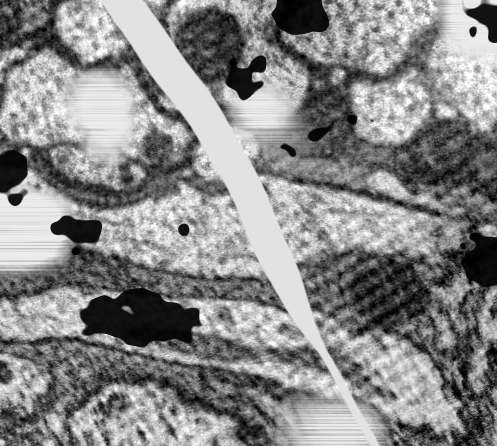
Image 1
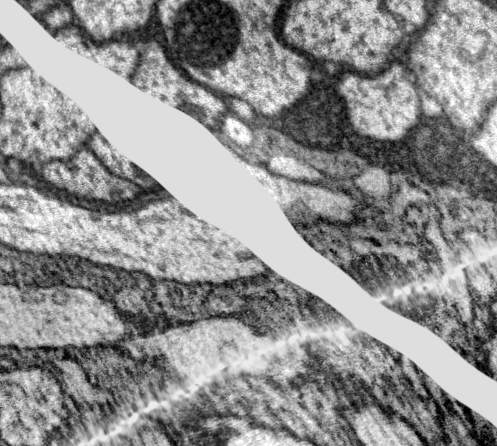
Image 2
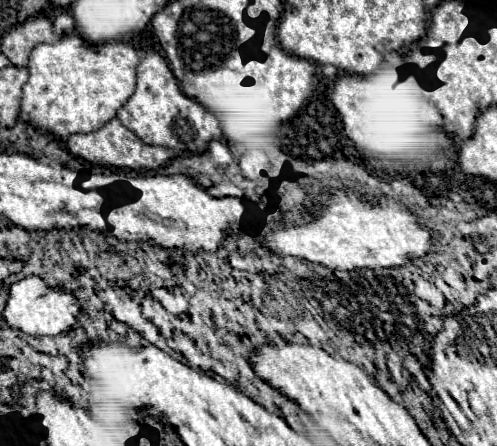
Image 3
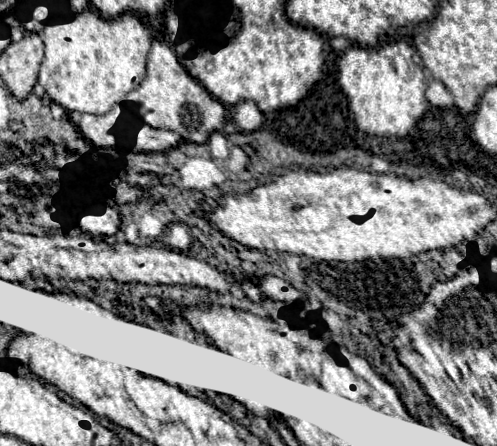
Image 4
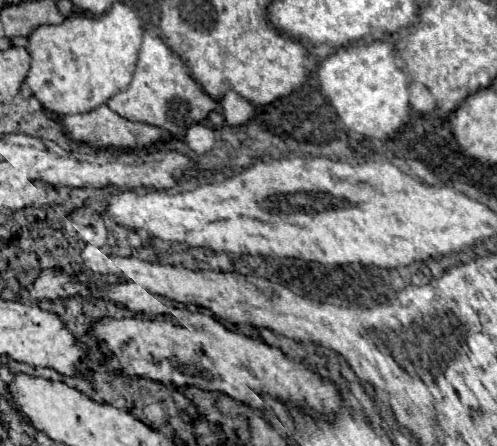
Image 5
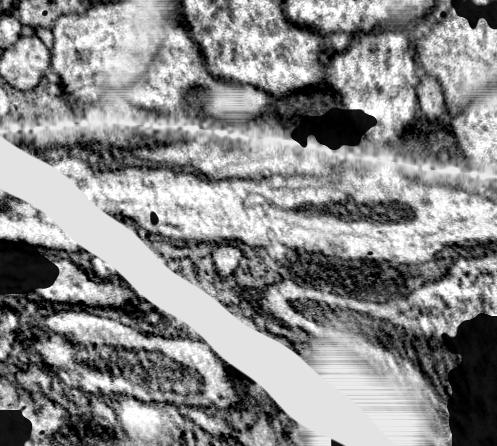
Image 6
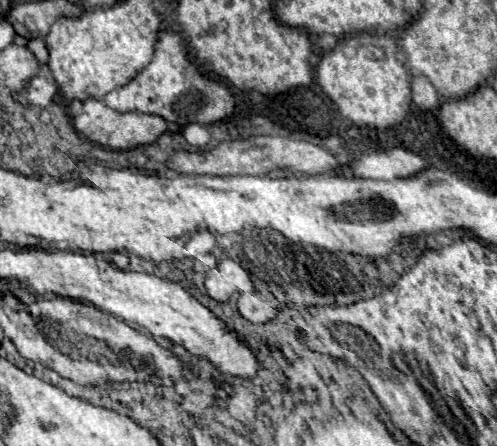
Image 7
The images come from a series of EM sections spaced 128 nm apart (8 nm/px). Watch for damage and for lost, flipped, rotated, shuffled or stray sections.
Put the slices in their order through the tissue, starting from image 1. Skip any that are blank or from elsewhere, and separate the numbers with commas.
1, 2, 3, 4, 5, 6, 7

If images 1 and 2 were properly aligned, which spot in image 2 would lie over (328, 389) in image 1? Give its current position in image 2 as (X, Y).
(333, 391)

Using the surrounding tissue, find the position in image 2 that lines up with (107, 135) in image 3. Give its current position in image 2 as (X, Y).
(82, 162)

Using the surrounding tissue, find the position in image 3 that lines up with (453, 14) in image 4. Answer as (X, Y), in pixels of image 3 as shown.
(446, 32)

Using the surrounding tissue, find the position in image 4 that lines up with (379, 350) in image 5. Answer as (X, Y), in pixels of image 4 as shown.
(399, 339)

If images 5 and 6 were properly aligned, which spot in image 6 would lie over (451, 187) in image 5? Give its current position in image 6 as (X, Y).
(474, 193)

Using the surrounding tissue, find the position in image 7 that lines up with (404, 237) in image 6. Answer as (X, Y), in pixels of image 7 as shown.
(376, 236)

